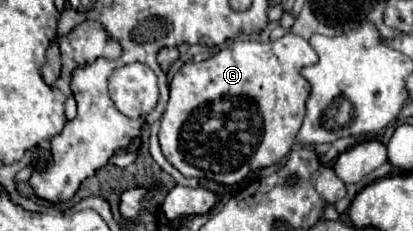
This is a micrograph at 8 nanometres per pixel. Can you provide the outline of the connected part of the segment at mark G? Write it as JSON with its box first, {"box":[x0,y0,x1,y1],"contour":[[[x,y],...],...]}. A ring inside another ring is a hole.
{"box":[159,32,317,184],"contour":[[[289,32],[273,42],[233,40],[215,56],[197,64],[181,66],[181,70],[171,80],[169,104],[161,118],[159,144],[165,158],[187,178],[209,178],[221,184],[241,182],[251,170],[279,162],[289,154],[295,142],[311,90],[309,82],[299,74],[299,70],[315,62],[317,54],[309,42]]]}

